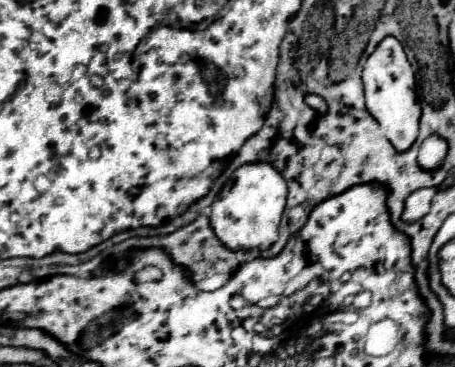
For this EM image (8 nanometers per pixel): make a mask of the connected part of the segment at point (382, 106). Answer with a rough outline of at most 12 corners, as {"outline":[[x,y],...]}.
{"outline":[[384,38],[364,64],[366,108],[398,152],[422,110],[402,44]]}

